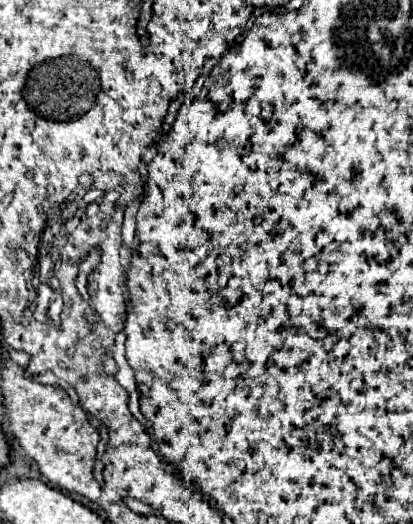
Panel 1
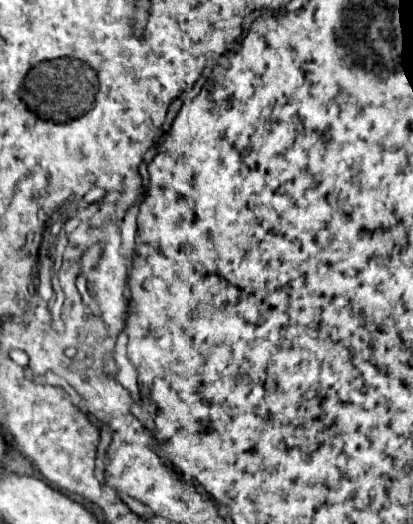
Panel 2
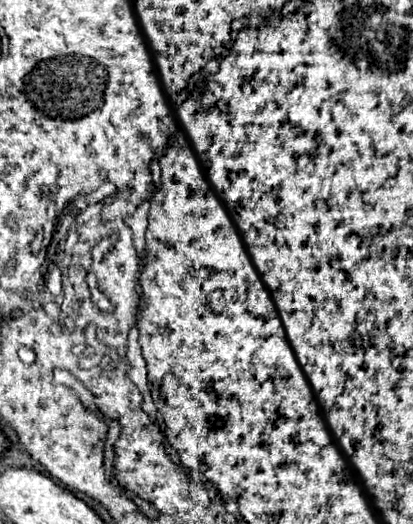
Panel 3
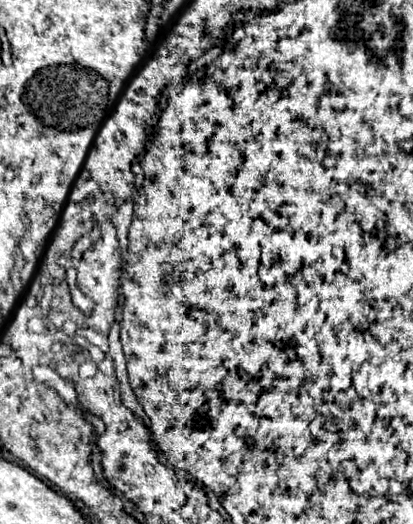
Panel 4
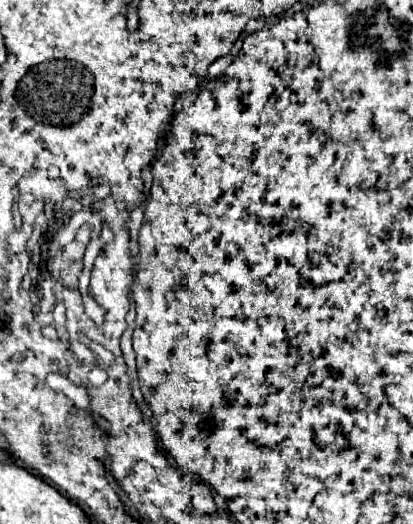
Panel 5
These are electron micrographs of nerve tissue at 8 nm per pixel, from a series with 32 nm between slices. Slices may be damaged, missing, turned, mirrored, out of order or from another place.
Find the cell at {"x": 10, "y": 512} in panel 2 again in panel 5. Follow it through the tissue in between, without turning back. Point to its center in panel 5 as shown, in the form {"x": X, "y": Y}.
{"x": 39, "y": 517}

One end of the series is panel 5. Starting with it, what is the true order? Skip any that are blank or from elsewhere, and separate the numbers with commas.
5, 4, 3, 2, 1

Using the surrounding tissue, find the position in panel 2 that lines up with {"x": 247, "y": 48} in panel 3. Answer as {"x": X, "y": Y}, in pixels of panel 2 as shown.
{"x": 257, "y": 43}

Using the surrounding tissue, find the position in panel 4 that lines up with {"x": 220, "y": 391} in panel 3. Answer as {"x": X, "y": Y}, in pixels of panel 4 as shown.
{"x": 205, "y": 391}

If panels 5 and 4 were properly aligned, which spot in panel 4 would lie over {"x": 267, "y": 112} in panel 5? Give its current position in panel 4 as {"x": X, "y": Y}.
{"x": 258, "y": 107}

